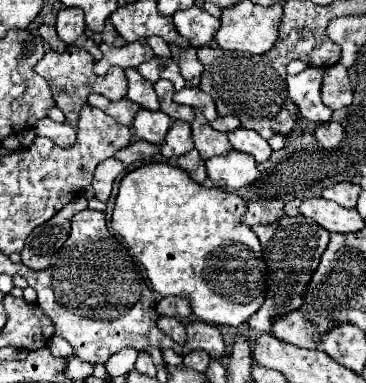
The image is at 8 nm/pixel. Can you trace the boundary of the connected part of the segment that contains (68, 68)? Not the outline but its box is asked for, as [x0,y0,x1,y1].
[34,47,126,123]

